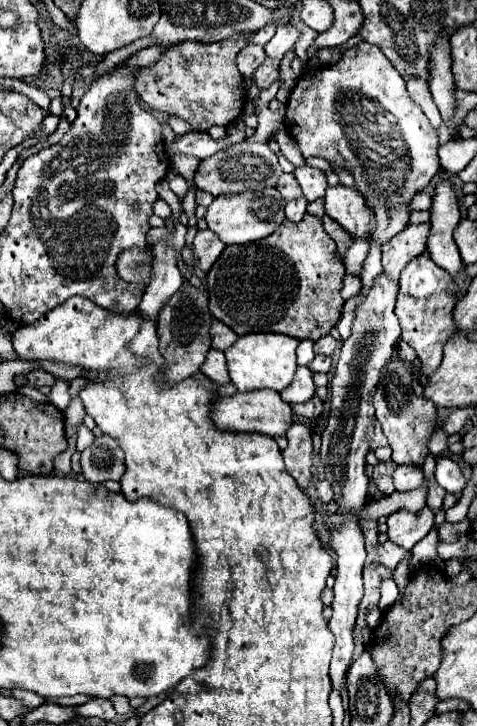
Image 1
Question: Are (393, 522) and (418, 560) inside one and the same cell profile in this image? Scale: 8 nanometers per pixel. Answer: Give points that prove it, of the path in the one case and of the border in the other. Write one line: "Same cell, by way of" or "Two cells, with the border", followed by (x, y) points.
Two cells, with the border (411, 551), (422, 539), (425, 539), (425, 536), (428, 536), (429, 530), (431, 530), (431, 528), (434, 525), (434, 515)

